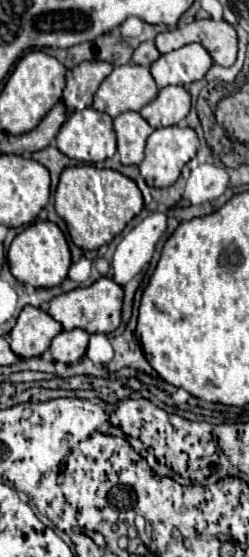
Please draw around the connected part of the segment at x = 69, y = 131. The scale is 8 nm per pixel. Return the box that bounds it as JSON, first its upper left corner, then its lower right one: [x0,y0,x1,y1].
[57,107,117,163]

